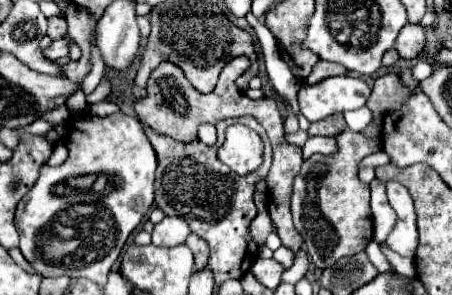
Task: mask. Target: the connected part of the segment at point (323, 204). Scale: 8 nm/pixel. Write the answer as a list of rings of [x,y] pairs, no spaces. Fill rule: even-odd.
[[[345,130],[337,136],[339,152],[331,156],[313,154],[293,184],[291,212],[299,234],[305,238],[305,248],[315,268],[329,268],[343,256],[353,256],[365,250],[373,240],[373,220],[369,208],[369,186],[357,178],[359,162],[381,148],[379,140],[367,138],[353,130]]]

